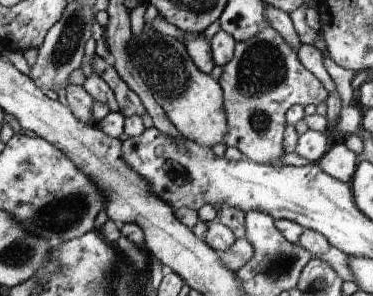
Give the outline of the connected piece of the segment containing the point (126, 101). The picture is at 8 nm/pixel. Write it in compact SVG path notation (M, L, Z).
M96 53L90 62L93 65L93 72L101 75L101 78L105 80L109 88L113 91L119 111L121 111L123 116L133 116L133 114L143 116L145 114L146 108L141 102L141 99L119 76L119 73L115 70L115 66L108 64L105 59Z

